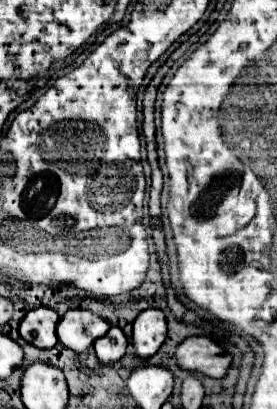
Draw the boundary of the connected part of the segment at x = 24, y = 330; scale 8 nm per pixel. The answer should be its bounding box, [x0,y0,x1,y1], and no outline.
[20,308,60,350]

